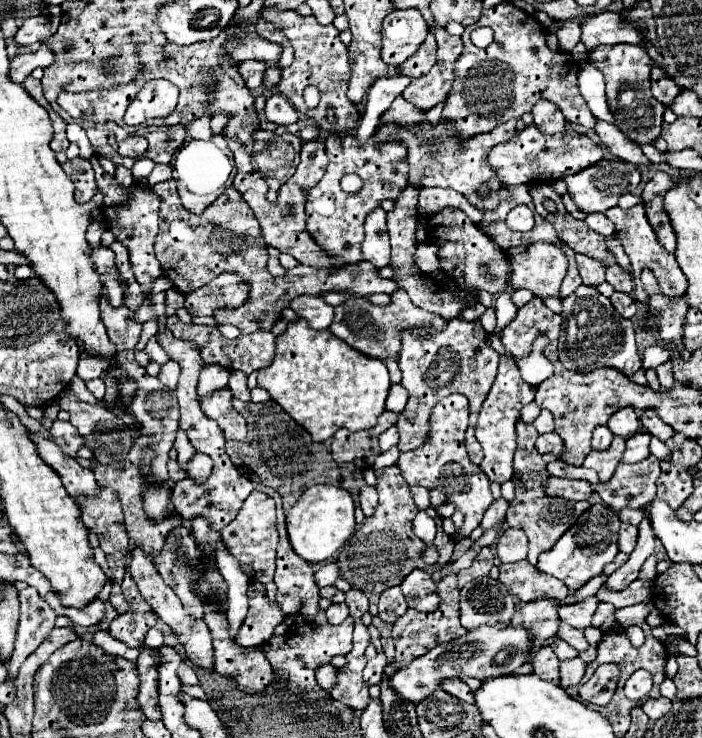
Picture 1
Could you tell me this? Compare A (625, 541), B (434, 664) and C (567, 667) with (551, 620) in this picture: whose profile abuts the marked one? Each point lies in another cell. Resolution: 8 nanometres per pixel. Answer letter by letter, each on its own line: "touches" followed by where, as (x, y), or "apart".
A: apart
B: touches (528, 630)
C: apart

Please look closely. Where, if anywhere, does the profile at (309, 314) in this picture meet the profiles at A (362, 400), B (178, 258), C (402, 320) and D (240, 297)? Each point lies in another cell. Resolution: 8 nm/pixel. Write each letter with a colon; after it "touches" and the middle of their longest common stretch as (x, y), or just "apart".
A: touches (311, 326)
B: touches (304, 294)
C: touches (333, 317)
D: apart

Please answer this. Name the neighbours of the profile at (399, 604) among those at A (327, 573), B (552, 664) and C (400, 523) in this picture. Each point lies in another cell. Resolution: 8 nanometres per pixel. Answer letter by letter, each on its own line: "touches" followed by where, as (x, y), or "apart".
A: apart
B: apart
C: touches (388, 588)

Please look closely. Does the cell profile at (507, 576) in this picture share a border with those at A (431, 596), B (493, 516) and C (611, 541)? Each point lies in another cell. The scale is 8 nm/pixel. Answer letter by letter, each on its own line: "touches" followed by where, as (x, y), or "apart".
A: apart
B: apart
C: touches (553, 577)

